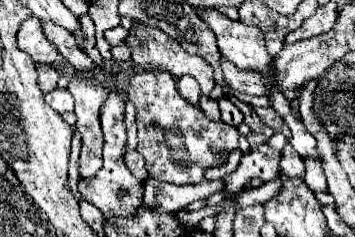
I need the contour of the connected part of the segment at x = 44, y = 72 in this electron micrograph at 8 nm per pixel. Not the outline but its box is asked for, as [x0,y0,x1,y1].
[37,65,59,93]

